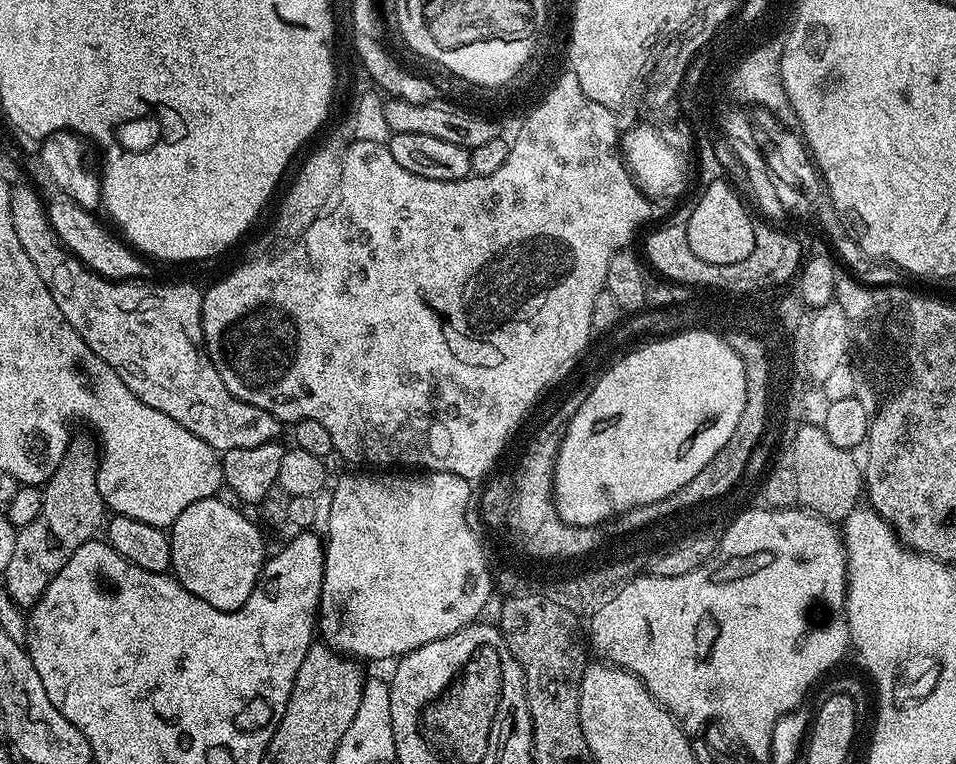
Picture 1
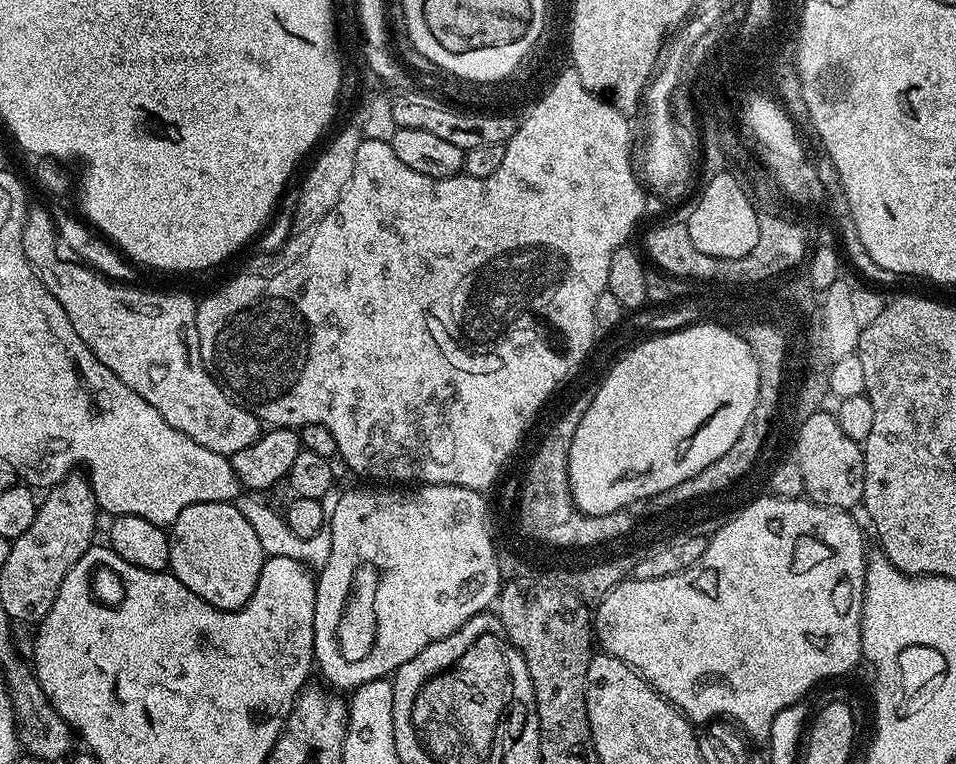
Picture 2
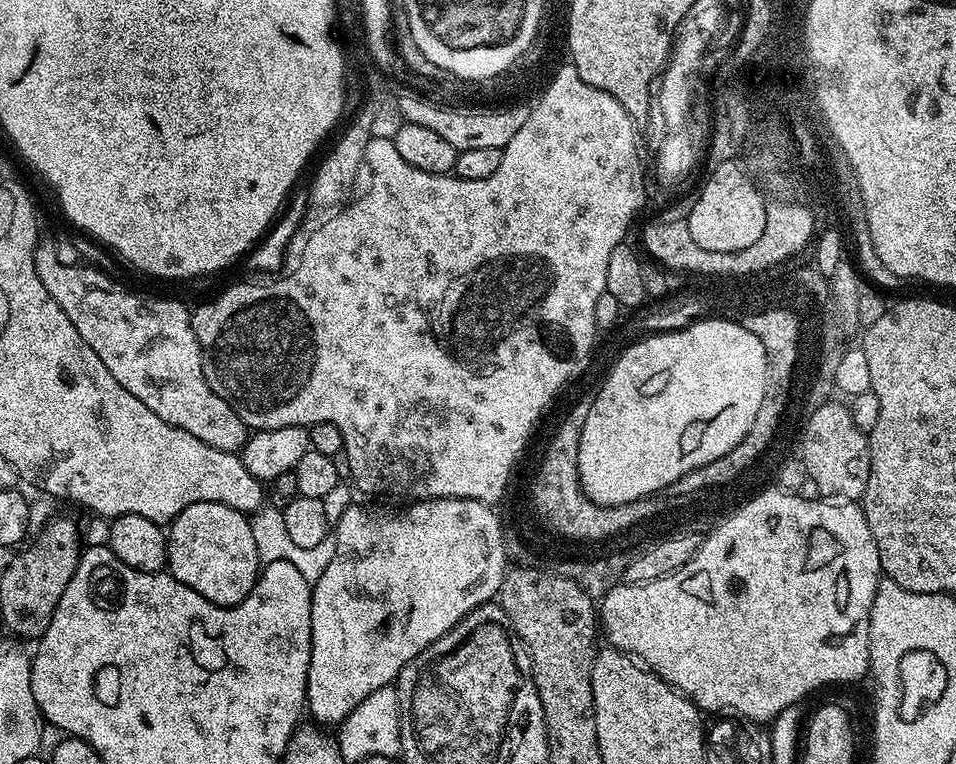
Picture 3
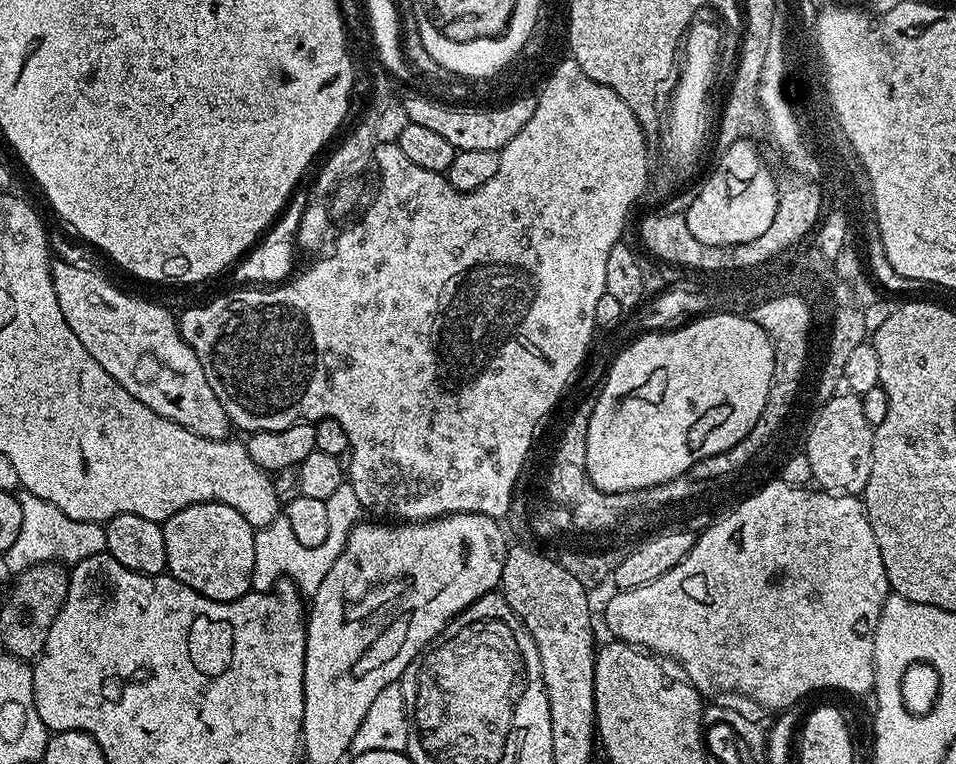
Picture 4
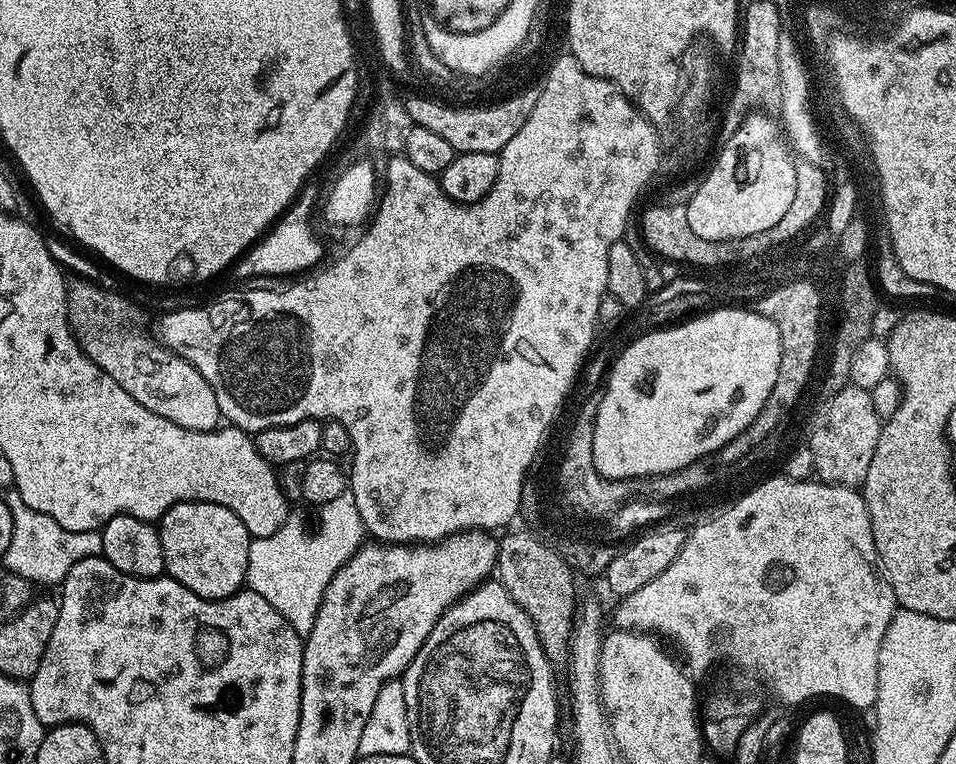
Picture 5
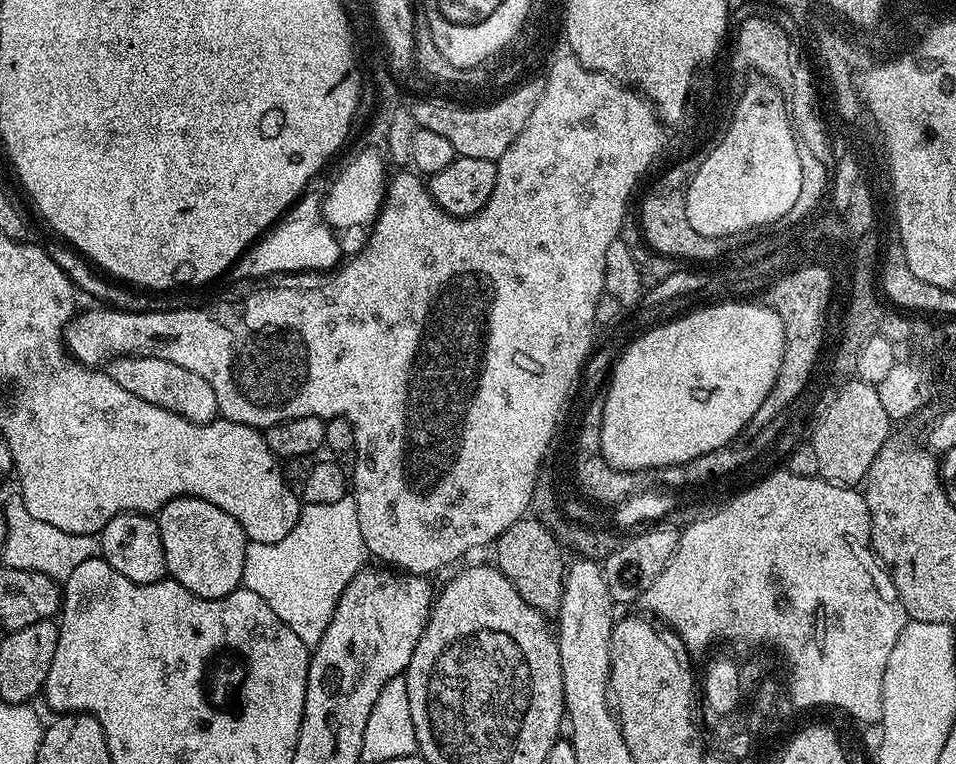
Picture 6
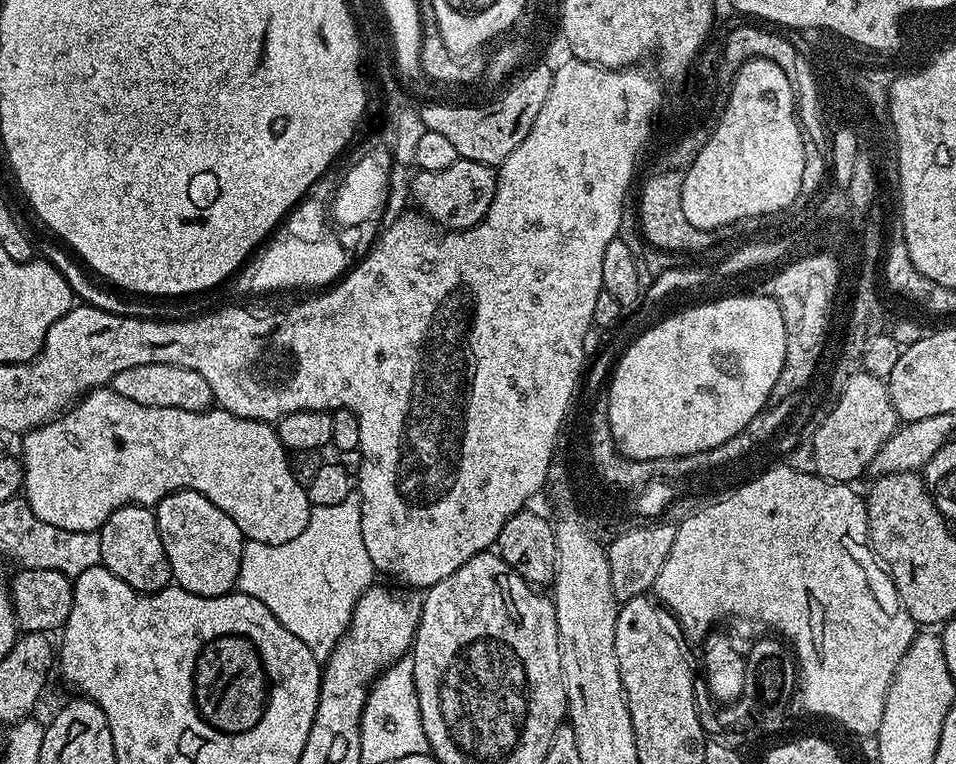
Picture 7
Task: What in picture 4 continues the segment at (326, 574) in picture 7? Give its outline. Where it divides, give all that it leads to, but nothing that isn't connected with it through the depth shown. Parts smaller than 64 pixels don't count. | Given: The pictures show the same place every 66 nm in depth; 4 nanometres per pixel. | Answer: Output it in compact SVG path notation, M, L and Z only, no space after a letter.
M344 483L330 494L330 498L325 500L328 529L327 537L320 546L307 549L294 538L294 533L290 530L290 523L284 514L270 521L265 528L255 529L254 538L254 570L252 571L252 588L257 592L269 591L281 578L287 578L296 585L301 593L311 594L322 586L322 578L330 574L330 566L342 554L346 546L346 538L352 532L352 527L358 523L362 516L362 509L358 502L358 494L354 494L351 484Z

